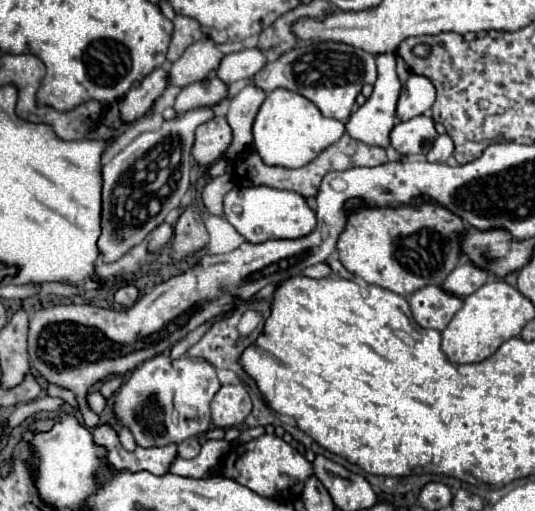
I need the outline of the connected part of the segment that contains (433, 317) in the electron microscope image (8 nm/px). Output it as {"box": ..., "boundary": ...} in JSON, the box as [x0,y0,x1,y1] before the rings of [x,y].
{"box":[410,285,462,331],"boundary":[[[428,285],[424,289],[418,289],[410,297],[414,321],[424,329],[442,331],[460,307],[462,299],[444,291],[440,285]]]}

